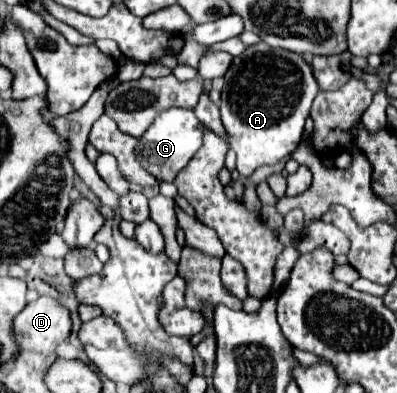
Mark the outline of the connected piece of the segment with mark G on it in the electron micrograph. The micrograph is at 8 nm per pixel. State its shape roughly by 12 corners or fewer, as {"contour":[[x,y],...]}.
{"contour":[[164,110],[134,146],[158,182],[176,174],[202,146],[192,110]]}

